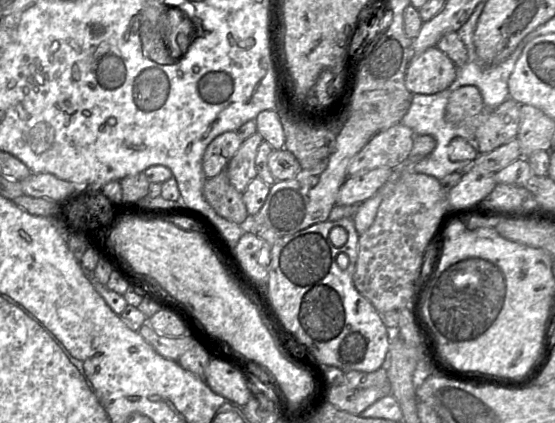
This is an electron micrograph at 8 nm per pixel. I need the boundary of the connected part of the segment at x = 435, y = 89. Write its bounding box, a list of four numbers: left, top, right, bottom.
[405,46,456,95]

